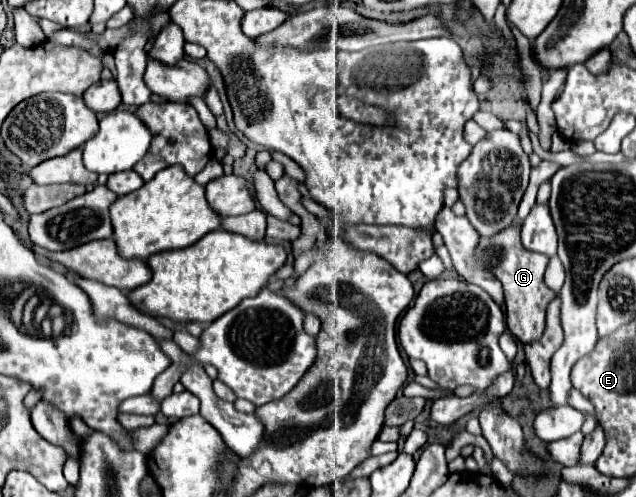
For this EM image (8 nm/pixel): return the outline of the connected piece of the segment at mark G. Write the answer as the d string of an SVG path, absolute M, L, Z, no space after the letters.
M510 226L492 238L480 238L478 260L484 268L492 270L492 274L502 282L508 330L522 344L530 344L542 338L544 324L546 324L546 306L552 302L556 292L544 284L544 270L548 266L548 258L526 250L518 234L520 234L520 228Z

